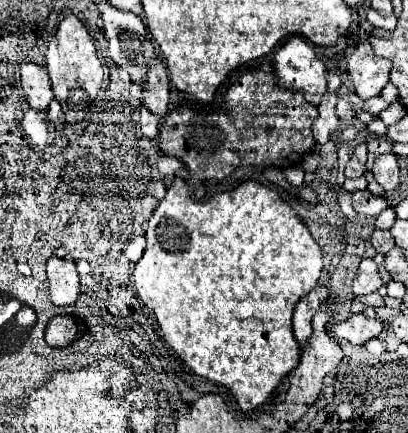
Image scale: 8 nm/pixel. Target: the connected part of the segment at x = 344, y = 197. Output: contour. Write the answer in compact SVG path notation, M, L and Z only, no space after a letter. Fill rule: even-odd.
M340 191L338 193L338 203L340 203L340 207L342 207L342 213L346 215L346 219L348 221L354 221L356 219L356 211L354 211L354 207L352 207L352 193L348 193L348 191Z

